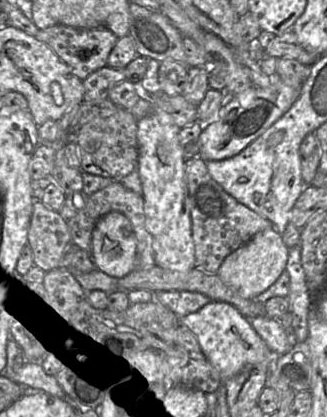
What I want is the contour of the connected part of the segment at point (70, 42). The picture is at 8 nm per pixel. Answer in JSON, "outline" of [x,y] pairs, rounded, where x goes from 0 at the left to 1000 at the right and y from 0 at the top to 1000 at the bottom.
{"outline":[[[187,58],[131,72],[119,70],[107,91],[144,106],[251,194],[284,173],[327,158],[333,129],[364,94],[324,67],[251,70]]]}

